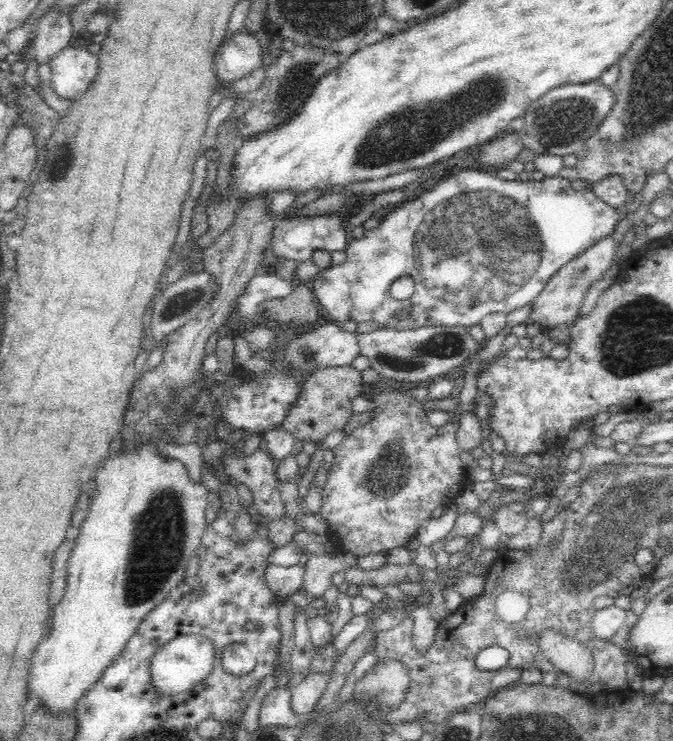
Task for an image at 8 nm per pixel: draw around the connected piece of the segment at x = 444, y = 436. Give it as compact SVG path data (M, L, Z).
M400 386L398 390L388 388L374 394L374 420L350 432L333 449L334 460L321 488L318 513L326 520L327 535L333 541L342 542L342 548L356 557L373 553L386 555L394 548L405 546L416 537L418 527L434 508L454 503L469 478L469 470L458 457L461 449L456 442L456 424L430 425L424 407L406 392L408 388Z

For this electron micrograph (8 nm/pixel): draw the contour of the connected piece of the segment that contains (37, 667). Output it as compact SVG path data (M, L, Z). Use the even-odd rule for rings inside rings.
M157 442L157 444L140 446L140 448L136 448L130 454L126 454L126 456L106 457L97 465L96 476L93 477L98 482L98 490L94 492L94 496L91 496L90 512L87 513L85 521L81 524L80 535L75 540L76 546L72 548L72 555L70 555L70 560L68 560L68 580L64 597L59 604L56 604L50 635L40 642L39 647L36 648L35 654L31 658L31 668L27 678L27 696L28 702L33 702L35 708L38 705L44 705L52 713L66 713L68 710L74 709L81 697L100 680L104 670L122 652L123 647L136 632L141 621L168 597L169 592L172 592L173 588L181 584L187 570L187 565L203 540L205 528L209 521L209 517L205 514L210 491L206 490L207 483L190 481L184 464L180 460L168 459L158 455L156 453L157 445L161 444Z

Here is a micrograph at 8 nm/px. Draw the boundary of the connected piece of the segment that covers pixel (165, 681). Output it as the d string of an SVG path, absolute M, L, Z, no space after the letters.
M184 635L169 640L151 656L151 682L162 696L181 693L204 684L214 668L213 643L202 635Z

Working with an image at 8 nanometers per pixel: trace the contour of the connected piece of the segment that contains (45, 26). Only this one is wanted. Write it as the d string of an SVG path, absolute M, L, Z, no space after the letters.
M70 12L46 13L38 21L37 36L31 57L38 65L49 65L56 56L69 46L72 23Z

